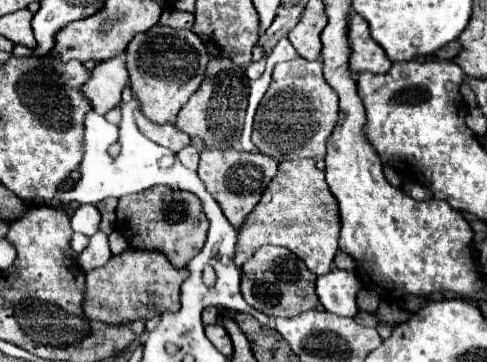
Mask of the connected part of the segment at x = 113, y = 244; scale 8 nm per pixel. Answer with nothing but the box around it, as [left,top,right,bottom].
[110,230,128,256]

